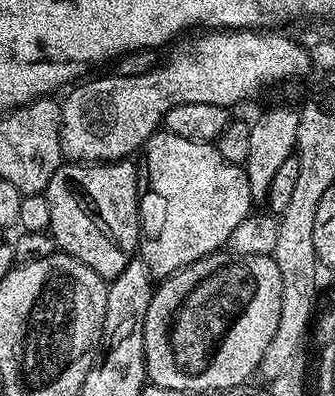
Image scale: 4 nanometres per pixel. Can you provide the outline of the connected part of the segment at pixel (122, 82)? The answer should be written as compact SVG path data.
M208 29L197 34L200 35L197 39L184 37L173 42L165 67L157 66L141 75L109 73L105 79L96 79L93 83L77 82L60 103L61 156L77 163L115 163L117 159L135 156L135 151L137 154L146 140L161 130L164 115L172 107L203 101L206 105L232 109L235 108L235 103L244 103L247 99L254 98L263 87L296 79L310 71L310 51L307 46L303 47L284 35L272 34L276 33L268 29Z

